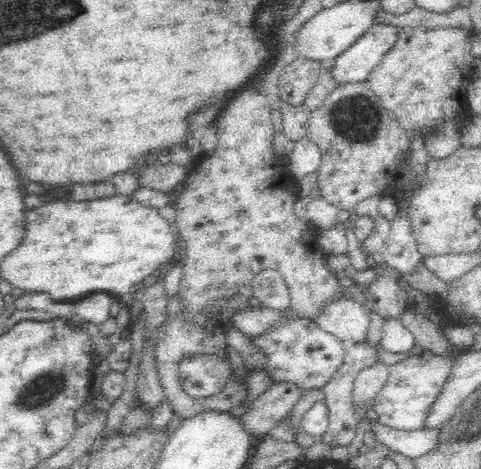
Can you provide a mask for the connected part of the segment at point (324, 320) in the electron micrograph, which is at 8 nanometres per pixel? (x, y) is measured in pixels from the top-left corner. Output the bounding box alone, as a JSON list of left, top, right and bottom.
[315,297,369,344]

